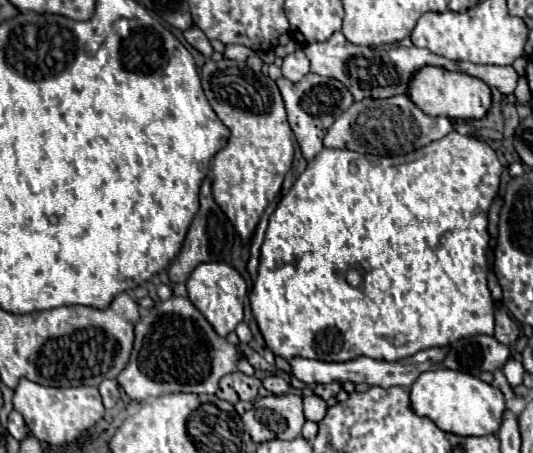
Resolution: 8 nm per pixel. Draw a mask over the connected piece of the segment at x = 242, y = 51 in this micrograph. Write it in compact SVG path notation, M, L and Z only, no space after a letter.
M227 46L225 48L225 58L231 58L231 60L247 60L253 54L255 52L247 46Z

